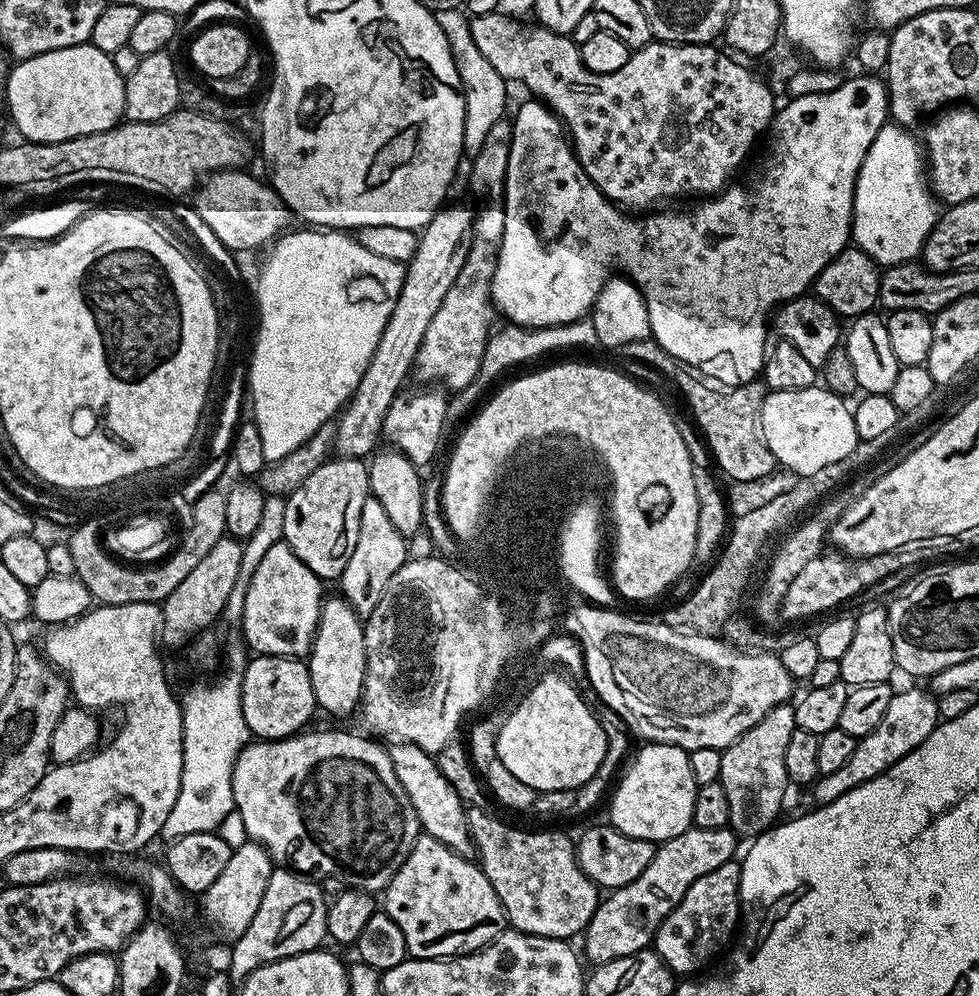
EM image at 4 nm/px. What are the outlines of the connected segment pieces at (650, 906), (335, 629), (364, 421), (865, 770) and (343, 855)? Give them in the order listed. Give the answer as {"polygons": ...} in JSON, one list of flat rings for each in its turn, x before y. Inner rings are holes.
{"polygons":[[[695,826,663,841,657,847,650,866,646,866,646,870,642,870,634,882,609,891,601,899,596,913,582,933,583,959,595,966,645,951,655,941,660,923,668,917,670,910,674,910,674,906,678,906,678,902,682,902,686,890,690,890,690,886,694,886,702,874,710,874,710,870,718,870,722,862,734,859,737,855,736,843,738,837,729,827,702,830]],[[335,594,320,605,320,624,316,637,312,640,312,650,306,657,310,682,314,686,314,698,321,709,325,708,332,716,348,716,357,711,364,691,364,671,366,670,366,650,364,649,364,626,362,617,344,599]],[[449,206,441,207,440,211,432,217,432,221,430,221,430,223,428,224,425,224,422,231,419,233,418,239,416,241,416,253,414,254,414,258,412,260,409,260,405,267,404,285,402,286,402,290,398,294,394,310,390,314,390,318,388,319,388,321,386,322,386,326,382,330,382,338,378,342,378,346,374,350,374,354,372,355,372,357,370,358,370,362,368,363,368,368,362,374,362,378,358,382,358,386,356,387,355,392,353,392,351,400,348,401,346,407,343,409,343,412,339,415,337,421,337,440,334,449,335,455,337,457,368,458,377,451,378,445,376,445,376,443,381,443,382,440,386,410,392,405,396,395,400,393,400,391,405,387,404,379,406,379,407,376,410,376,410,373,413,371,414,365,416,363,416,355,418,354,418,350,422,346,422,338,426,338,426,330,428,329,428,327,430,327,430,318,434,318,434,314,438,314,438,306,442,306,442,298,446,298,446,290,450,290,450,286,454,286,454,278,458,278,458,273,462,271,462,266,466,262,466,254,470,250,470,242,472,241,472,221,474,219,474,212,473,209,470,210,468,208,448,207]],[[908,688,905,692,897,691,890,698,890,706,886,706,886,714,882,714,882,722,878,722,878,726,874,726,870,734,857,739,854,755,841,768,834,770,834,774,820,776,816,783,811,785,810,792,816,799,815,803,829,804,842,798,842,794,870,782,870,778,878,778,878,774,894,766,894,762,906,758,910,750,922,746,922,742,926,742,926,738,935,730,939,720,938,700,931,691,923,692,920,688]],[[301,731,295,736,288,736,284,740,266,740,263,742,249,742,237,754,236,764,232,767,232,788,235,811,242,814,242,822,246,822,246,834,269,853,273,861,280,866,290,866,291,871,309,878,321,878,337,875,342,878,347,887,361,888,363,892,373,894,383,893,388,883,398,874,402,862,410,854,414,842,422,835,420,819,406,794,402,790,402,782,398,782,398,774,394,774,394,762,387,747,383,748,375,739,367,735,355,736,352,732,308,732]]]}

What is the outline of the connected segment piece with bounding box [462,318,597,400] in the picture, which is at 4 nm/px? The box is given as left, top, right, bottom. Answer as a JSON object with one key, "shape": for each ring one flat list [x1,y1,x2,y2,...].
{"shape":[[591,319,575,320,573,324,559,324,553,328,521,328,519,326,497,327,488,337,486,354,474,382,466,386,462,393,463,399,476,400,484,391,489,391,488,383,499,372,520,364,523,360,532,360,535,356,544,356,547,352,556,352,559,348,593,348,597,347,596,335]]}

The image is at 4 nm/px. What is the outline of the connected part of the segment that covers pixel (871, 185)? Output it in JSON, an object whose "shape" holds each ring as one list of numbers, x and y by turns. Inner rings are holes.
{"shape":[[895,122,884,124,856,179,850,229,855,247,861,248,880,266,915,261,923,253,926,238,937,219,938,204,930,191,926,156,917,137]]}

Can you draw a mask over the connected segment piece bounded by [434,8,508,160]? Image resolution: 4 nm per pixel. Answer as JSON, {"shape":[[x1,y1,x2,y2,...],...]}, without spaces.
{"shape":[[451,8,438,11,434,15,451,48,451,56,454,58,455,68,459,74,461,91,464,93,463,155,471,160,482,150,491,126,505,117,508,84,498,74,498,70,479,53,478,46,474,44,473,35,470,33,469,19,461,9]]}

